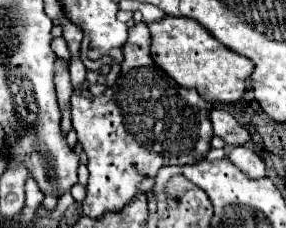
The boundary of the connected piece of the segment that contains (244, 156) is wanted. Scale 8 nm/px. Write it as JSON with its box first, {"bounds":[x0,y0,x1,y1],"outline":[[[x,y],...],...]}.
{"bounds":[225,145,265,179],"outline":[[[243,145],[233,147],[227,153],[225,159],[231,161],[235,167],[239,167],[249,179],[261,179],[261,177],[265,177],[265,163],[261,161],[261,157],[255,151],[243,147]]]}

